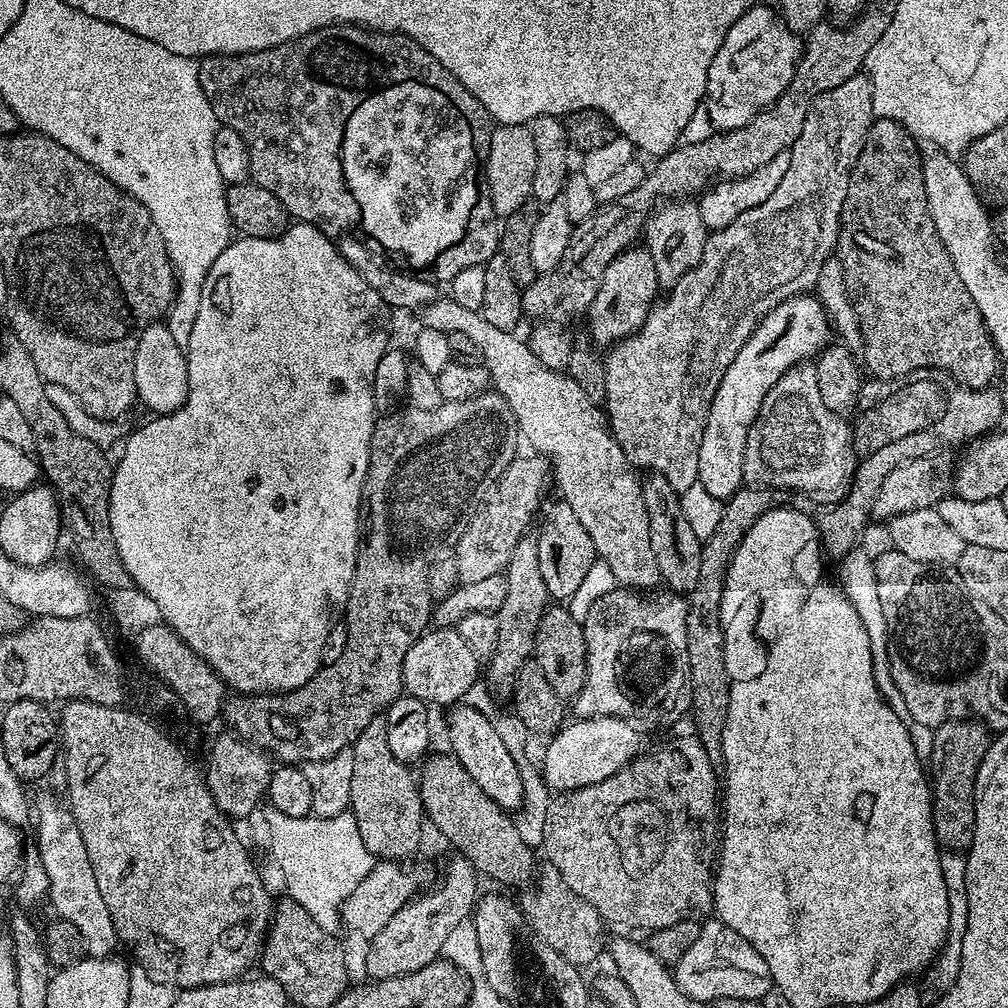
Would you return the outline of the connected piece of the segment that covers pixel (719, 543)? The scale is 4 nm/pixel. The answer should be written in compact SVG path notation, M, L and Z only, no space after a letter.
M741 486L723 501L721 518L710 538L700 546L700 581L690 600L690 612L686 634L690 654L690 678L692 679L692 707L690 720L696 723L694 735L702 742L706 754L714 762L724 759L722 730L726 726L726 714L730 706L729 678L724 669L723 627L720 625L720 603L723 592L708 592L716 584L724 584L728 564L738 550L740 540L753 522L766 514L773 503L773 493L763 486Z

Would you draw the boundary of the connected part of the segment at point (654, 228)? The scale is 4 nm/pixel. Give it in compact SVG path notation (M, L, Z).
M692 198L669 199L661 203L648 217L644 223L642 240L654 258L661 289L671 289L678 278L682 278L682 274L694 270L694 266L702 262L702 250L706 250L709 231L700 213L699 203Z

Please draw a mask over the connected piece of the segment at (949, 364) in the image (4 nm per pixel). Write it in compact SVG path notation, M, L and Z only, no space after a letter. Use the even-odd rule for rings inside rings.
M873 119L862 154L852 168L840 214L838 255L860 323L862 364L867 371L869 368L878 379L885 381L889 378L908 378L921 370L939 370L956 377L970 388L986 388L998 376L996 347L978 306L970 298L966 286L962 286L962 278L958 278L958 270L954 270L954 262L950 262L950 254L946 254L942 246L942 238L938 238L938 230L934 230L934 218L930 218L926 210L922 211L922 206L926 205L924 165L921 149L916 147L916 137L907 132L903 124ZM919 212L920 252L912 253L908 245L916 240L912 219Z

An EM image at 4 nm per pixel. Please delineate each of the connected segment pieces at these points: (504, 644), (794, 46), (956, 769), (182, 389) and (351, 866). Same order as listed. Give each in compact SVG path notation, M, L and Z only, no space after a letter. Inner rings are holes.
M524 535L518 546L514 546L514 554L510 554L510 562L502 575L505 578L505 601L494 613L498 622L498 646L494 646L494 654L486 662L486 680L497 693L508 694L515 688L516 675L522 670L522 666L533 659L538 626L542 622L544 611L550 607L546 582L542 582L542 570L538 570L535 535Z
M759 4L749 8L742 14L742 18L738 18L738 22L730 26L722 46L718 46L718 54L714 54L714 62L710 62L708 67L708 81L704 91L708 120L713 124L713 129L721 132L746 126L746 122L755 118L763 108L769 108L790 86L790 78L794 78L796 64L800 61L801 37L788 27L775 7L772 9Z
M951 720L932 734L930 784L932 825L941 849L963 853L974 838L974 782L990 743L990 729L978 720Z
M153 322L140 333L136 353L132 359L134 382L139 403L149 408L149 413L163 414L178 410L188 397L188 357L181 341L170 334L167 323Z
M268 806L265 807L264 824L268 827L272 856L288 887L287 895L298 902L322 930L335 933L336 924L341 923L344 900L370 874L374 865L374 858L370 850L366 850L362 834L358 834L358 822L351 811L334 818L314 815L290 818L290 814L282 814L282 810Z

